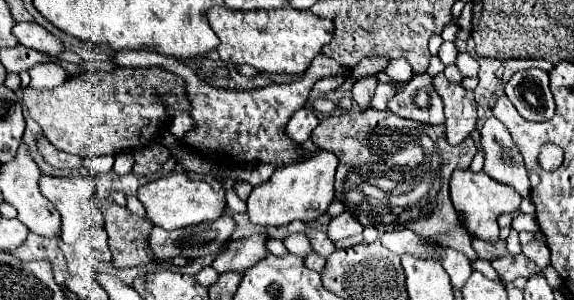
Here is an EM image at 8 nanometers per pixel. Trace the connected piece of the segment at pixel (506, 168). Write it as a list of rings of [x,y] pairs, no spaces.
[[[489,117],[481,129],[481,145],[485,149],[485,167],[483,171],[505,185],[517,189],[523,199],[531,197],[531,183],[525,165],[521,163],[521,155],[513,141],[509,139],[509,131],[495,117]]]

